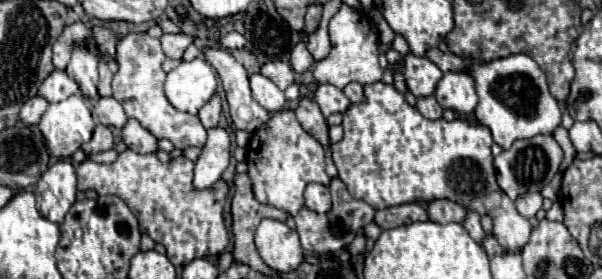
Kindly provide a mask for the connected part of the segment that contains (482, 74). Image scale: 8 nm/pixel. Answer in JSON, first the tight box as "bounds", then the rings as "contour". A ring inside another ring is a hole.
{"bounds":[426,49,562,149],"contour":[[[430,49],[426,57],[440,67],[442,73],[470,73],[476,83],[478,105],[476,105],[476,121],[490,129],[494,143],[502,149],[508,149],[518,139],[532,139],[536,135],[552,135],[560,125],[562,113],[558,109],[558,101],[550,95],[544,71],[532,61],[532,57],[518,53],[502,59],[486,61],[486,63],[470,63],[454,53],[442,53],[438,49]]]}

